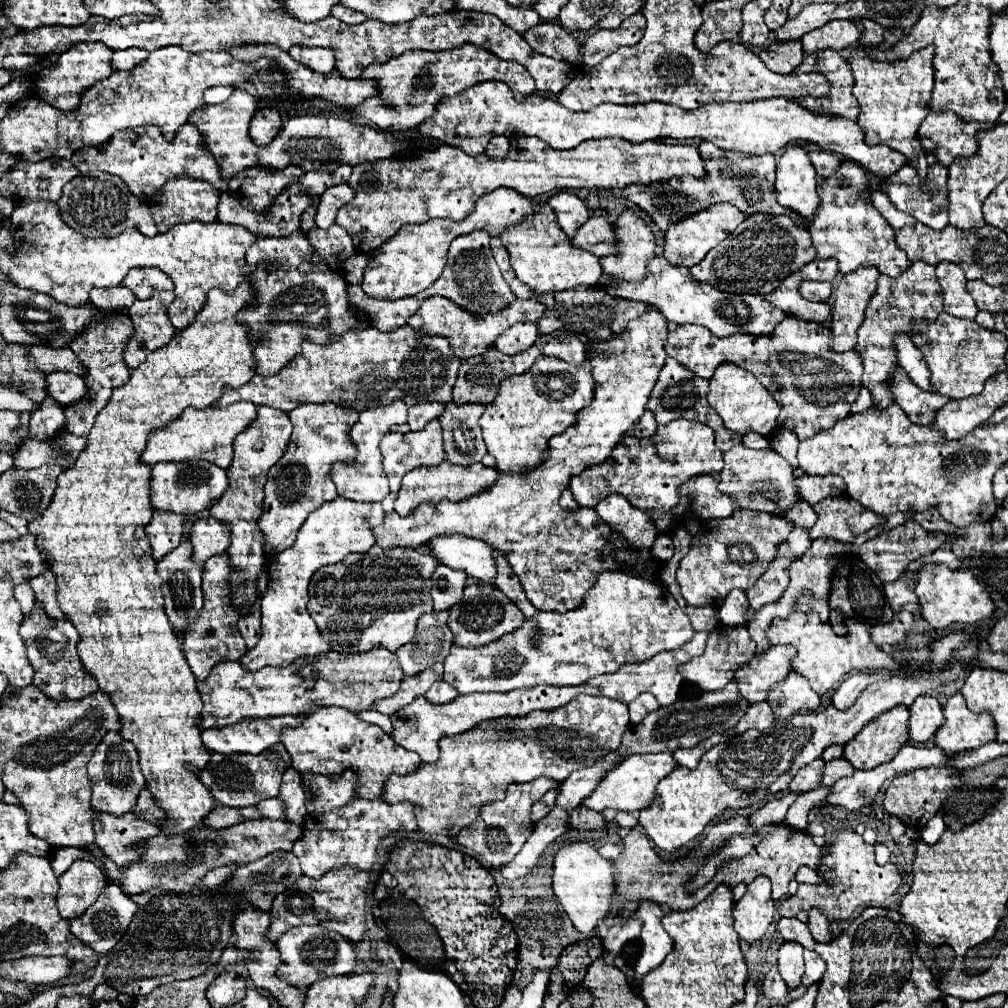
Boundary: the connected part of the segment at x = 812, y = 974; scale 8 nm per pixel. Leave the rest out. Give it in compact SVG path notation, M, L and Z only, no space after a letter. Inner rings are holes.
M804 950L804 962L806 962L806 972L802 976L802 986L810 986L810 984L814 984L814 982L818 982L822 978L826 964L812 950Z

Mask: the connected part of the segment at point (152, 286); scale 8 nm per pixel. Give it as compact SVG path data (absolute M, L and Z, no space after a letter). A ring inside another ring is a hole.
M154 268L130 270L128 276L124 278L122 286L130 288L138 300L148 300L152 294L156 294L160 290L174 290L174 284L170 282L170 278L166 274L162 274L162 270L154 270Z

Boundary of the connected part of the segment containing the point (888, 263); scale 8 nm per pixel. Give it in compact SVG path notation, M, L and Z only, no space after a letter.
M844 160L838 174L826 178L818 186L820 206L814 212L814 218L808 226L812 234L814 248L818 252L818 258L836 258L840 262L840 272L848 274L850 270L856 270L858 266L876 266L880 272L888 276L898 276L902 270L910 266L910 260L906 258L906 252L900 250L894 242L894 232L884 222L884 218L866 202L864 198L858 198L858 190L868 188L868 178L864 170Z

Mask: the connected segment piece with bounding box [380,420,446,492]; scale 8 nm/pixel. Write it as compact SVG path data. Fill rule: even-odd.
M432 420L428 422L426 428L418 430L418 432L406 432L406 434L398 434L398 432L388 432L382 442L380 442L380 450L382 450L382 466L384 466L384 472L388 476L388 482L390 482L390 492L398 492L400 490L400 482L402 482L402 476L418 466L436 466L440 462L446 460L446 452L444 452L444 446L442 446L442 426L438 420Z

